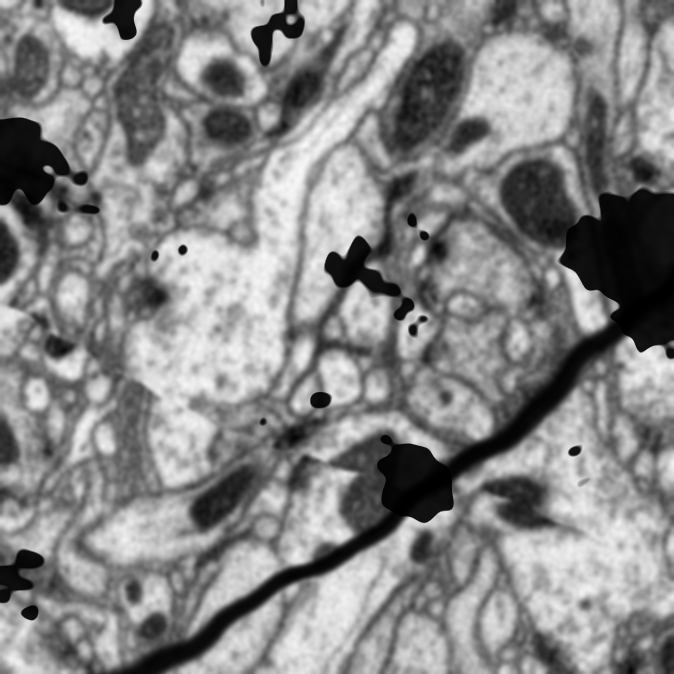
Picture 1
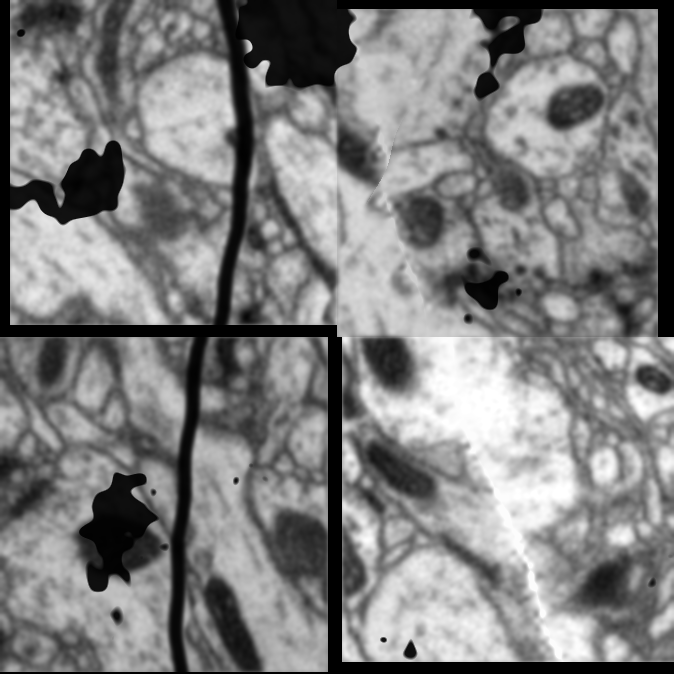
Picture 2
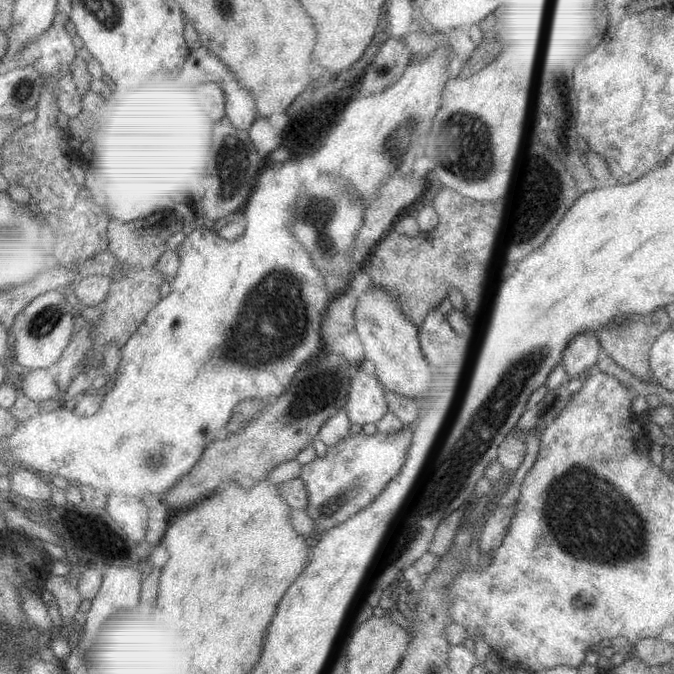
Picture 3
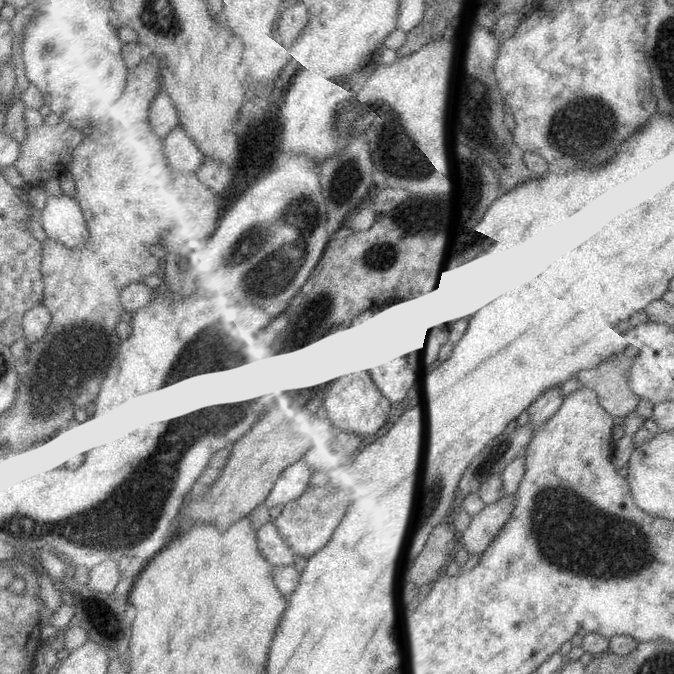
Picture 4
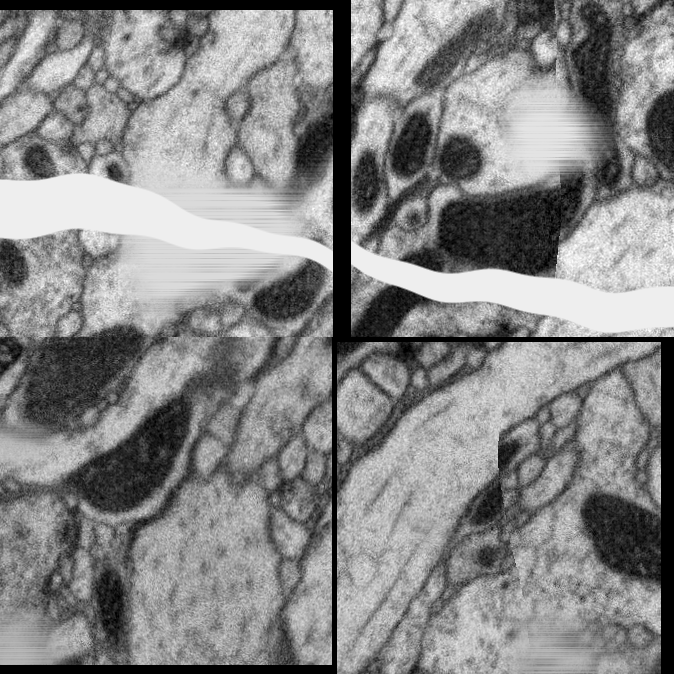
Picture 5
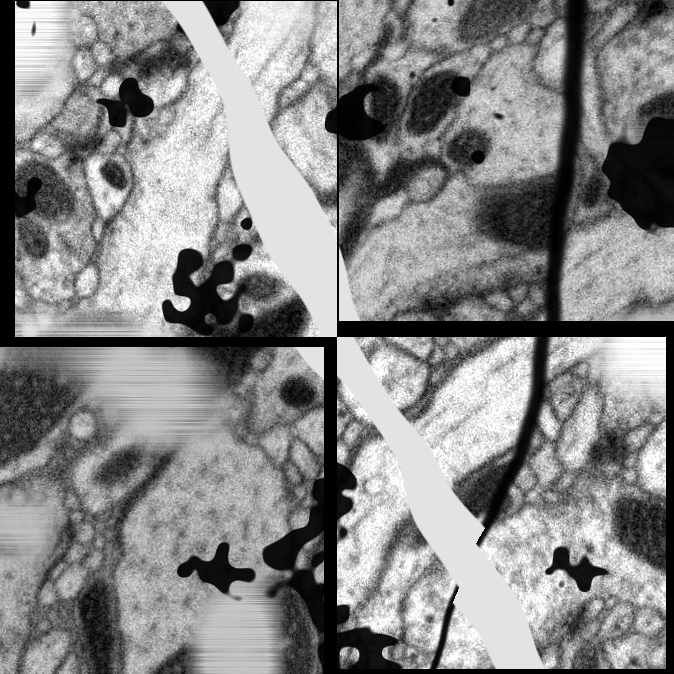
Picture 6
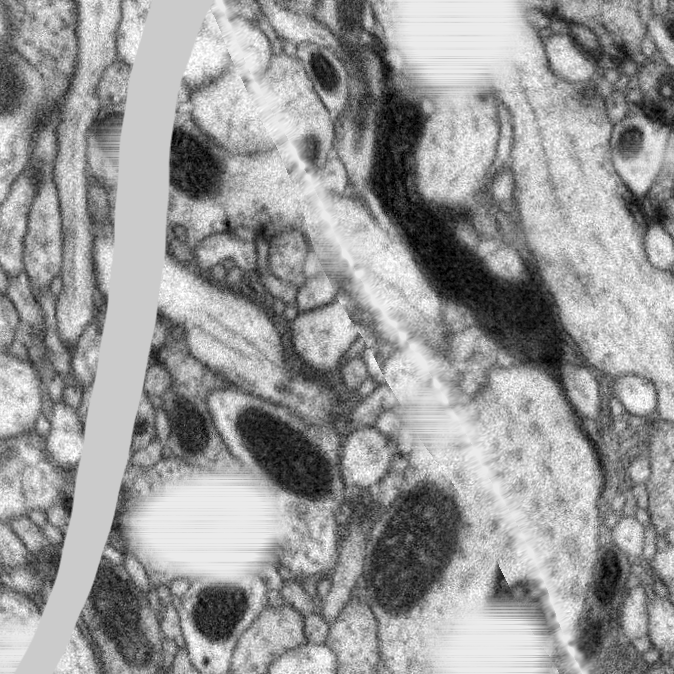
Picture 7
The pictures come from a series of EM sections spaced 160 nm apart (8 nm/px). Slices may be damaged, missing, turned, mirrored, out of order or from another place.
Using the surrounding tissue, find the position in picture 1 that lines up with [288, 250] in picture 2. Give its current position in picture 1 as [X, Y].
[394, 247]

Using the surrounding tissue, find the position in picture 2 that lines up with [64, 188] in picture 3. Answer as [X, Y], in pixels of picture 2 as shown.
[621, 291]

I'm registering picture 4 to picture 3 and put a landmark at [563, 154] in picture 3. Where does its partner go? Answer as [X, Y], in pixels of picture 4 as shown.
[493, 139]

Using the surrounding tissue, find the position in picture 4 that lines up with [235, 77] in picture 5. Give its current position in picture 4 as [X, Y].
[171, 86]

